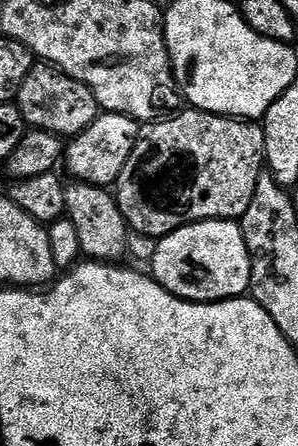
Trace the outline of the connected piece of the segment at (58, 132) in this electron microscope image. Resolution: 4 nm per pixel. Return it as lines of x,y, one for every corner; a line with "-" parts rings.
36,66
31,69
21,86
17,103
27,125
40,132
51,132
60,138
78,136
101,115
99,103
95,101
87,84
77,82
51,66

